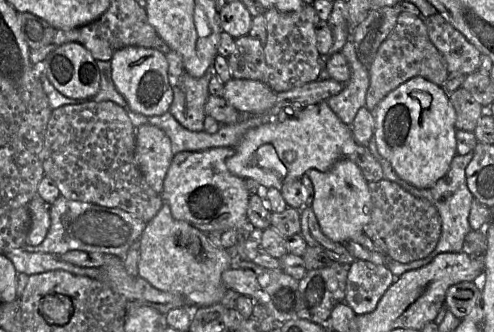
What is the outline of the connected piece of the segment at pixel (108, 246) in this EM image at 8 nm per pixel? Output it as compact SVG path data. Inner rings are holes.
M60 196L50 208L51 226L44 241L32 246L26 244L28 252L62 255L73 250L112 254L123 261L130 247L139 241L146 223L120 208L110 208L94 203L76 201Z

